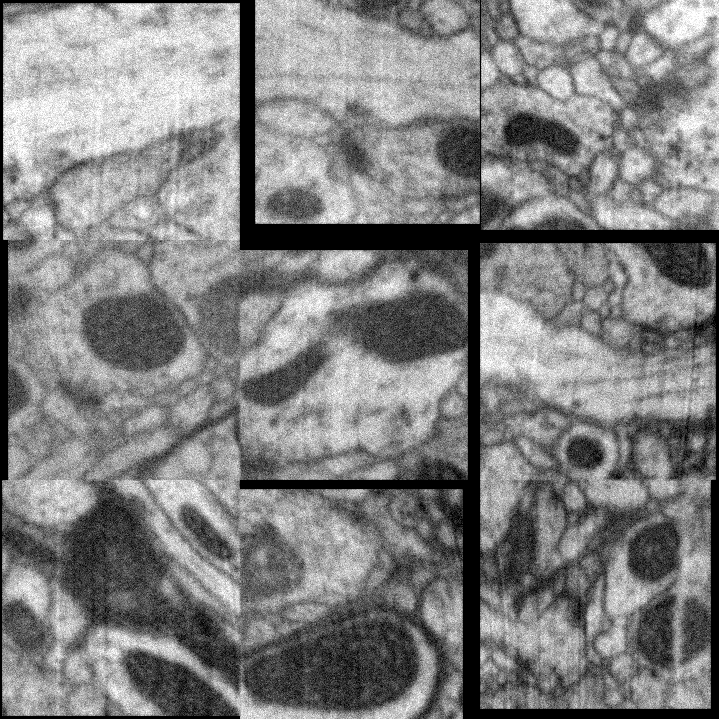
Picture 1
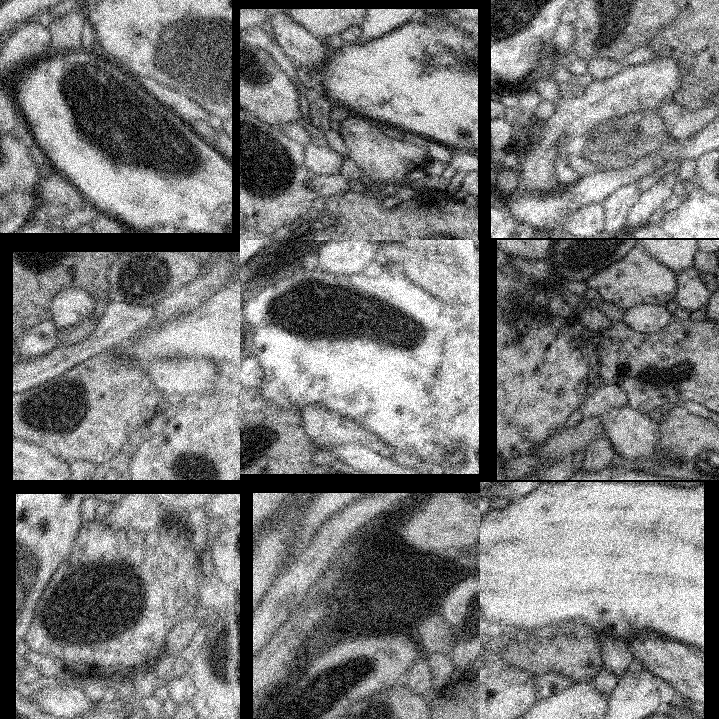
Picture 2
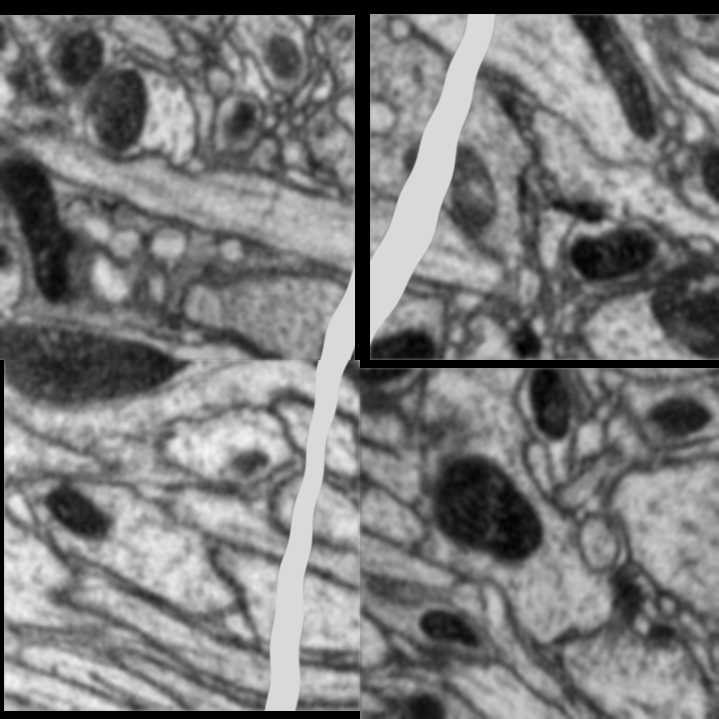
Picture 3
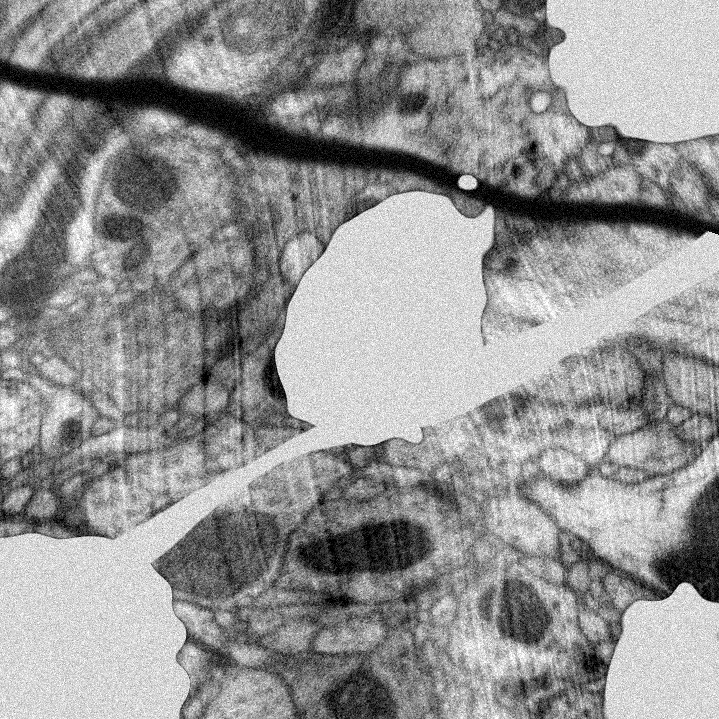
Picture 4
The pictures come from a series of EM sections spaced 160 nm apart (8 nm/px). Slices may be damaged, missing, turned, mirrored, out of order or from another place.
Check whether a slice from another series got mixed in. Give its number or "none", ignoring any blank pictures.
3

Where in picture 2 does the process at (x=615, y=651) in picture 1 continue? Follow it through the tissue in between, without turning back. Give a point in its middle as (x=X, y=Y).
(x=322, y=161)

